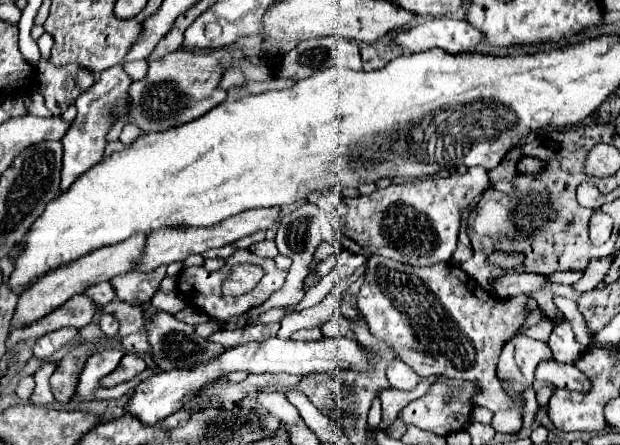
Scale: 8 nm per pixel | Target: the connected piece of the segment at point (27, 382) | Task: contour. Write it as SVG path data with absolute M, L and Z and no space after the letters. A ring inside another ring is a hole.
M24 377L20 383L18 383L18 389L16 389L16 395L28 403L30 395L34 391L34 377Z

